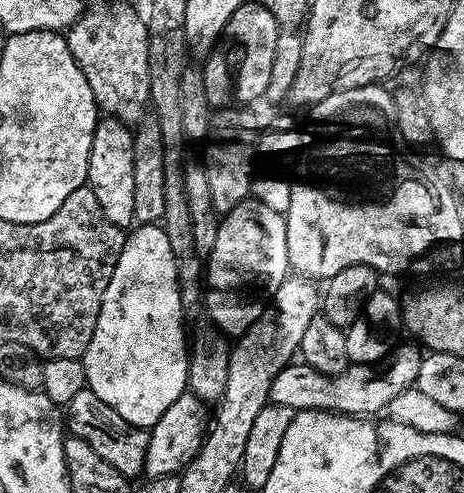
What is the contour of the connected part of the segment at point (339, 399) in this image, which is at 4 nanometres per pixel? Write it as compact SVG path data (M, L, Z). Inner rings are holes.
M417 343L414 344L402 344L399 348L397 345L382 366L386 368L379 367L376 370L372 364L351 363L338 376L323 376L309 368L305 362L291 362L284 370L280 370L280 374L276 374L276 378L272 378L269 403L295 410L337 410L342 414L357 414L362 418L378 414L374 412L381 408L382 411L389 409L390 403L400 398L400 394L417 385L424 352ZM378 370L379 372L374 372Z

